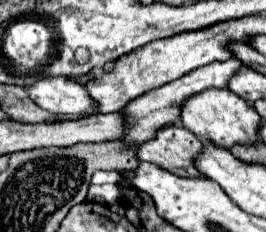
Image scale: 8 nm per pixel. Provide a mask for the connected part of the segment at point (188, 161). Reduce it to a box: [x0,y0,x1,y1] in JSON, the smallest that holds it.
[135,126,201,176]

